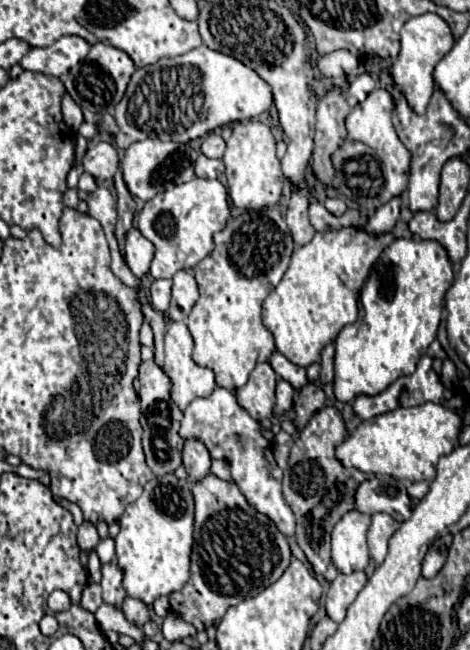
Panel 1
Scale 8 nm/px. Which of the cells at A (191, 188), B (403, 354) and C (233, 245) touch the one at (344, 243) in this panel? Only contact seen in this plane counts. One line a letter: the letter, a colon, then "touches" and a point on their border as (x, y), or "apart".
A: apart
B: touches (359, 292)
C: touches (267, 296)

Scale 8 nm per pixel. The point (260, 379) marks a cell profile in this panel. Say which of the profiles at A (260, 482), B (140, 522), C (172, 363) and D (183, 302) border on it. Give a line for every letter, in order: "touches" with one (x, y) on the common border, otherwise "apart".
A: touches (243, 408)
B: apart
C: apart
D: apart

